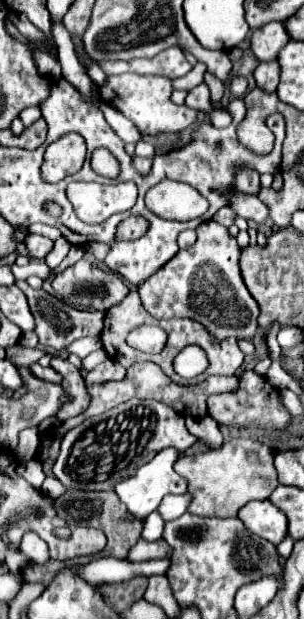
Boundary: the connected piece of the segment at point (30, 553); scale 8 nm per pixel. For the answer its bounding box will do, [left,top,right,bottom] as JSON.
[20,533,49,564]

